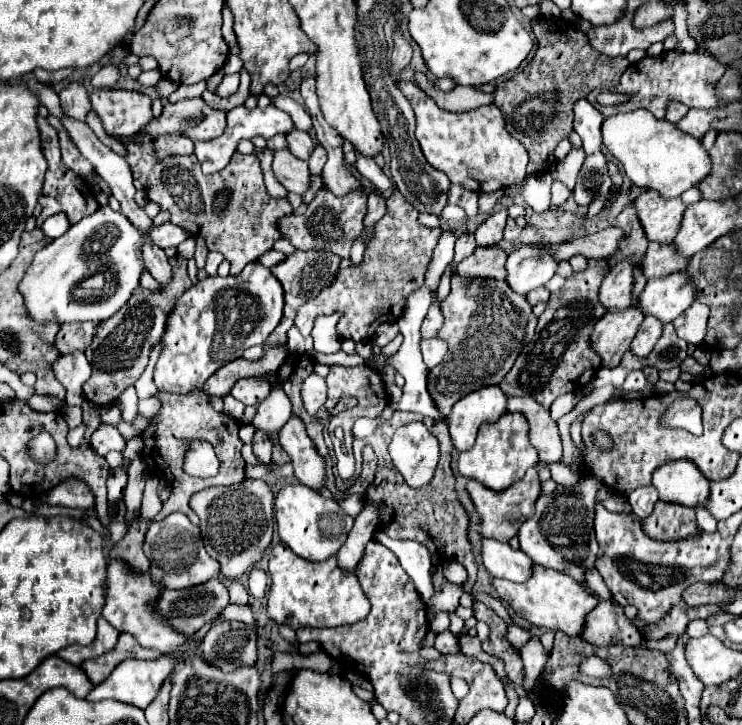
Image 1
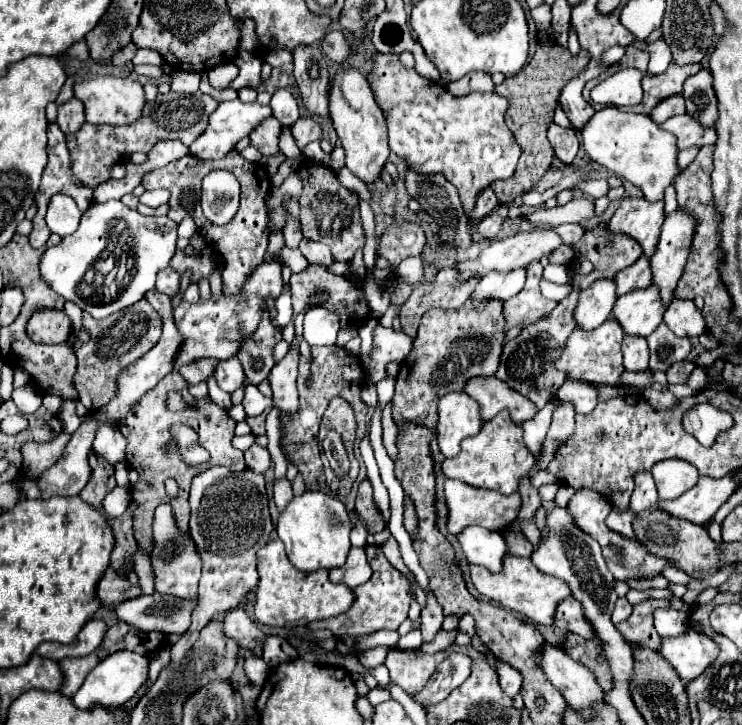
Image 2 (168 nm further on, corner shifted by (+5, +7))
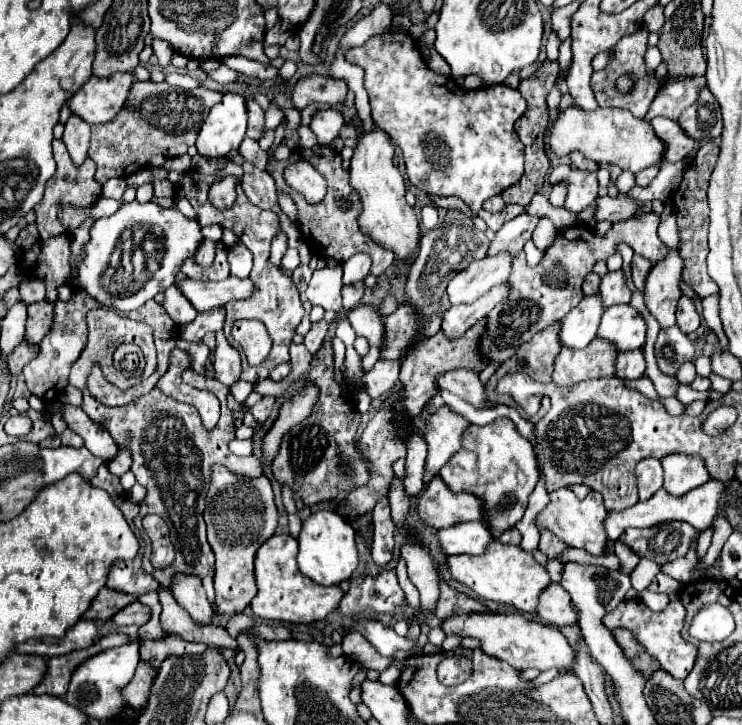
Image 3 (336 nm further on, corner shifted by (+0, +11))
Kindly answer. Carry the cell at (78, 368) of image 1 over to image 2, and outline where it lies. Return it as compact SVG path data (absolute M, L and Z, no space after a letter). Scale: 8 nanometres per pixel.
M66 301L63 310L72 321L73 333L79 341L88 341L89 335L83 328L83 311L73 302Z

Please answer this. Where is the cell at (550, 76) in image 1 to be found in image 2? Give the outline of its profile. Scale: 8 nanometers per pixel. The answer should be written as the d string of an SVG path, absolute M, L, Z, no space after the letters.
M538 45L532 61L518 75L506 77L502 85L496 85L496 93L510 101L510 109L506 113L506 125L510 127L514 139L518 141L518 145L522 149L516 173L510 179L496 181L492 185L500 203L510 205L510 201L514 201L514 199L522 197L526 191L534 189L534 185L550 169L554 151L546 137L546 129L552 123L554 107L558 105L562 87L572 77L576 77L580 73L580 69L586 67L586 63L588 63L588 57L574 57L568 49L562 49L558 45Z

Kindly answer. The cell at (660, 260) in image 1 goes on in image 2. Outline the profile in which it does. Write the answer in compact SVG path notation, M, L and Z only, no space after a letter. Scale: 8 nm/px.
M640 257L634 265L620 269L620 273L616 273L614 277L618 297L634 289L644 289L650 285L650 281L652 281L652 273L650 273L650 261L646 257Z

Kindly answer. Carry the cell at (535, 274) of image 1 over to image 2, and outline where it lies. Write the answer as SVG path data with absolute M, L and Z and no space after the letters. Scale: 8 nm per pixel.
M516 269L508 273L488 273L478 281L470 299L482 301L482 303L490 299L506 301L516 293L520 293L520 289L524 287L524 281L526 281L526 269Z

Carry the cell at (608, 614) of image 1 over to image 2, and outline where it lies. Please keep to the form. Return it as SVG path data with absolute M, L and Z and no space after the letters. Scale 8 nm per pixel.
M572 597L560 601L556 607L556 621L552 623L554 627L568 631L568 633L578 633L586 639L592 639L592 625L584 617L584 609L580 607L578 601L572 601Z

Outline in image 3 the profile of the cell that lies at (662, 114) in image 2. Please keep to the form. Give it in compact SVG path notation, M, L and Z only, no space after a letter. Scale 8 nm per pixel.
M695 77L695 79L681 79L681 81L671 81L657 93L650 105L649 113L644 117L651 121L653 117L667 117L667 119L677 119L683 109L693 105L697 101L697 89L705 85L705 77Z

